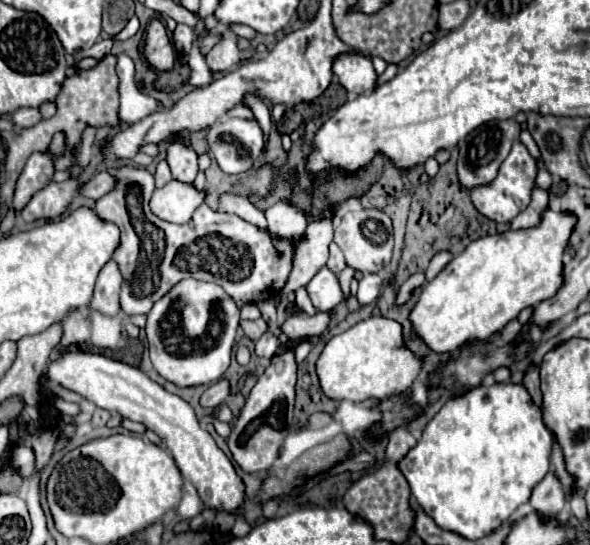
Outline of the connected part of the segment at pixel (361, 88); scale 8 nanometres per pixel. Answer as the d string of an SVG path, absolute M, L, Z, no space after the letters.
M361 52L339 54L333 60L333 74L349 94L365 94L375 86L377 74L371 60Z

